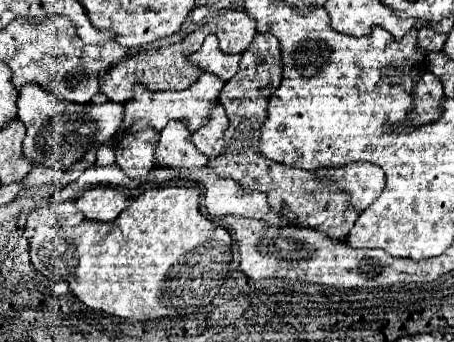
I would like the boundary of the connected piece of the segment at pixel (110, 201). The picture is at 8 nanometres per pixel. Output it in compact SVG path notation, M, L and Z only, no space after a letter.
M95 187L77 199L77 209L93 221L113 221L127 207L127 197L117 187Z

